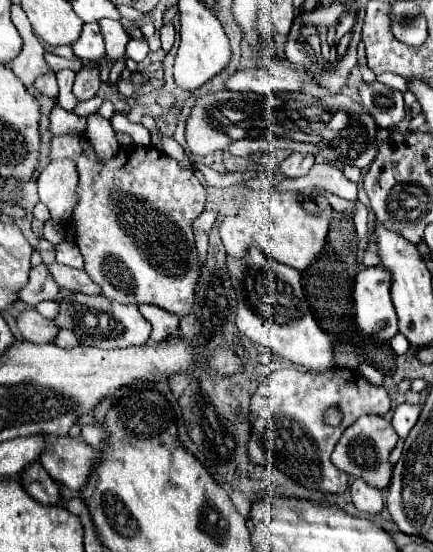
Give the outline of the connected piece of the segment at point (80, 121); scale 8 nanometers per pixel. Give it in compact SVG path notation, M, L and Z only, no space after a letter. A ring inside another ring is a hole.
M57 105L49 115L49 131L55 137L63 133L85 133L85 117L77 117Z

